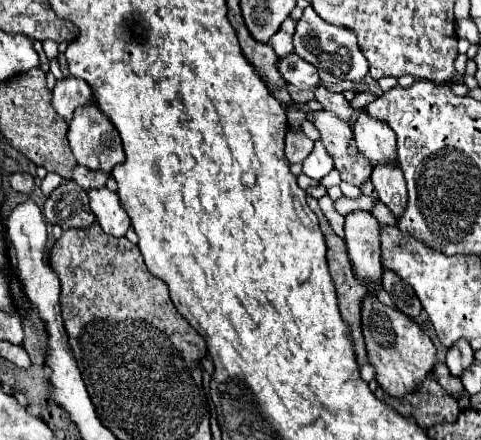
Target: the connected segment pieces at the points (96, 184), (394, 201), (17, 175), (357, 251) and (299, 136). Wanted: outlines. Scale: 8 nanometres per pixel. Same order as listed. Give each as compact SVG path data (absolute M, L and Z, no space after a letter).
M75 166L73 170L73 180L83 188L83 190L93 190L93 188L103 188L105 182L109 180L107 172L93 172L85 166Z
M377 166L371 174L371 182L377 190L377 198L393 212L399 220L407 206L407 188L401 168L397 166Z
M13 172L11 176L9 176L9 182L11 182L11 186L13 186L13 190L17 190L17 192L31 192L33 190L33 176L29 176L29 174L21 174L21 172Z
M351 212L345 216L345 236L349 258L355 264L361 282L381 282L379 258L379 222L369 212Z
M289 128L285 138L285 156L289 162L303 162L309 156L309 150L313 150L313 142L299 130Z

